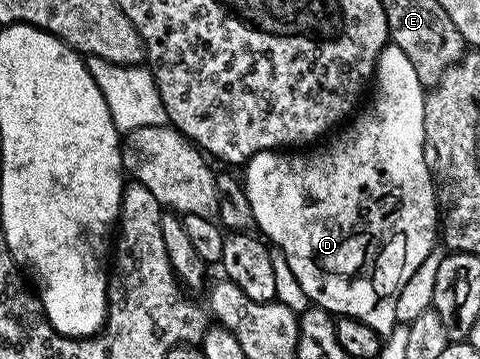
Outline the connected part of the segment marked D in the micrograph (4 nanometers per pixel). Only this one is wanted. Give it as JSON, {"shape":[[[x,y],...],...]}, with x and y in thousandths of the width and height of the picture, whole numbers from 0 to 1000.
{"shape":[[[813,114],[796,136],[796,148],[783,173],[779,251],[773,256],[773,265],[775,290],[767,301],[760,295],[715,357],[719,365],[710,376],[694,373],[681,390],[685,398],[669,421],[650,421],[644,432],[617,432],[625,426],[610,426],[600,415],[529,426],[529,437],[521,437],[517,451],[506,457],[504,476],[508,476],[508,490],[504,487],[504,507],[513,549],[521,560],[521,582],[529,593],[529,616],[533,618],[540,652],[565,685],[583,688],[588,705],[596,710],[604,755],[619,777],[621,794],[629,799],[629,811],[642,836],[694,880],[727,877],[729,883],[738,883],[763,905],[771,905],[771,916],[785,922],[794,939],[806,939],[827,903],[829,816],[838,816],[846,783],[854,783],[854,772],[863,772],[871,738],[879,738],[879,727],[888,727],[888,716],[896,716],[896,705],[910,696],[913,557],[908,549],[902,468],[892,465],[888,448],[881,446],[881,415],[888,396],[883,384],[883,279],[888,273],[888,248],[879,237],[879,226],[871,226],[871,201],[865,198],[863,181],[854,181],[854,159],[846,159],[846,148],[838,148],[838,136],[829,136],[829,125],[821,125]]]}

